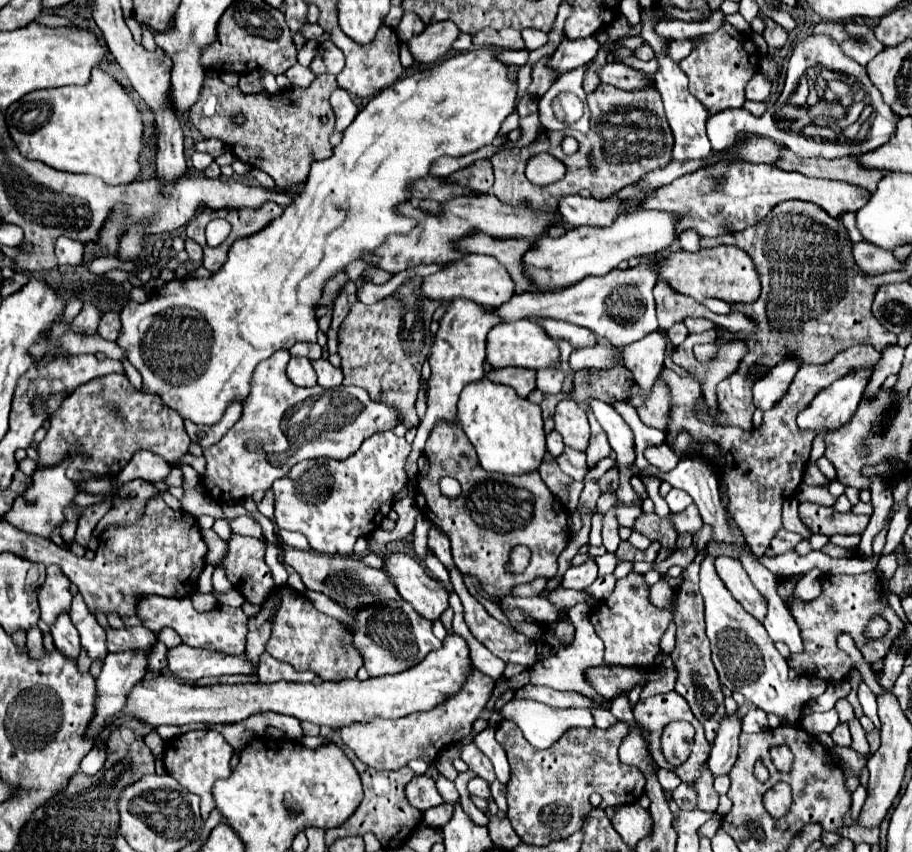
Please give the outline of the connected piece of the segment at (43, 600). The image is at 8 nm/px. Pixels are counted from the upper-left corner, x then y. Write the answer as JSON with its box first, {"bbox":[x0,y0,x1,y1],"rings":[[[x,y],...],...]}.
{"bbox":[39,567,71,625],"rings":[[[47,567],[45,583],[39,589],[39,607],[41,607],[41,619],[51,625],[53,619],[61,611],[69,611],[71,607],[71,593],[69,593],[69,579],[65,579],[63,571],[59,567]]]}

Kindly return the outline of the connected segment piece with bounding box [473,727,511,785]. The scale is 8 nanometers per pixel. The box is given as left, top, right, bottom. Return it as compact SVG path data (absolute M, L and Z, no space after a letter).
M487 727L485 731L481 731L475 739L475 745L491 759L493 767L495 767L495 775L497 779L507 785L509 783L509 777L511 777L511 767L509 767L509 761L507 761L507 755L503 751L503 747L495 741L495 729L493 727Z

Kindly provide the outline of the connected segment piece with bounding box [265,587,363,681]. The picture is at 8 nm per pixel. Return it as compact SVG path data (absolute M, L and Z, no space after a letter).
M279 587L277 593L281 595L281 611L277 611L265 651L277 661L293 665L297 671L317 671L323 681L343 681L355 677L363 665L363 655L353 647L349 627L317 611L309 599L289 587Z

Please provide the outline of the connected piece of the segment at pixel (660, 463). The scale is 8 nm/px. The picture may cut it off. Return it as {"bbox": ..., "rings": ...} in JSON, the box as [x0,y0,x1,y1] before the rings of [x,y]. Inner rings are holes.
{"bbox":[645,445,677,471],"rings":[[[653,445],[645,449],[645,459],[657,467],[661,467],[661,471],[669,471],[677,465],[677,457],[675,453],[667,447],[667,445]]]}

